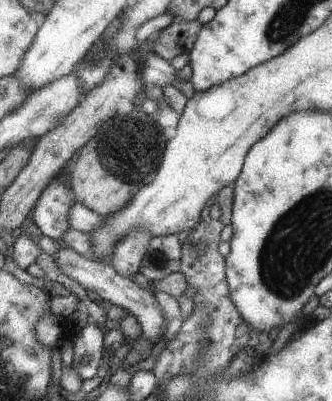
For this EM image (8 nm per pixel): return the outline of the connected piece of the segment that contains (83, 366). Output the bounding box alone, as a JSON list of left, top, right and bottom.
[73,318,105,380]

